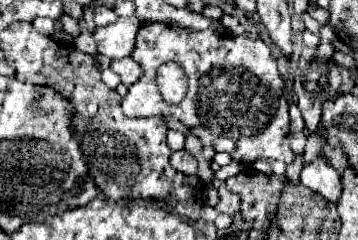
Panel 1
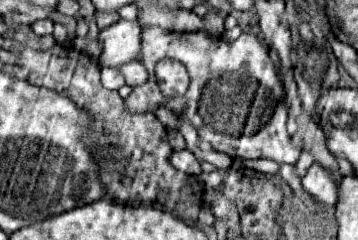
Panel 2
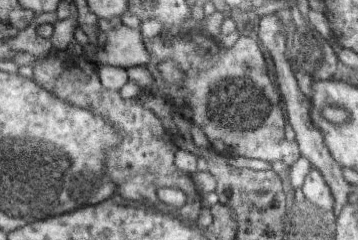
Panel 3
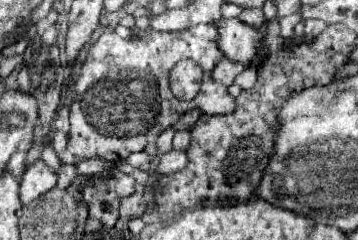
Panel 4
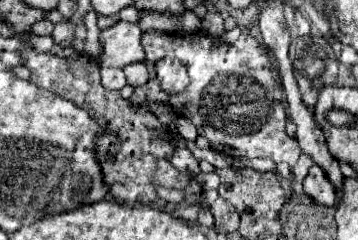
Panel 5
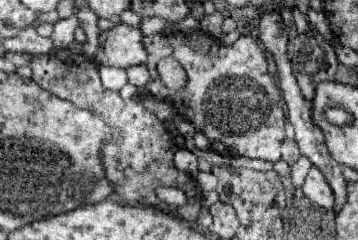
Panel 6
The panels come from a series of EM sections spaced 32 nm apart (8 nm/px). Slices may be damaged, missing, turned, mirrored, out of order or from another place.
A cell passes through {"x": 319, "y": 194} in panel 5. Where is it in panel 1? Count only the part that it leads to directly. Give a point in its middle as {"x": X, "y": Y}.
{"x": 321, "y": 179}

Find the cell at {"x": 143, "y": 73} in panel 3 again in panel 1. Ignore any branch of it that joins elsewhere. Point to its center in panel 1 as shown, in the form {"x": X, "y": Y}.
{"x": 130, "y": 71}

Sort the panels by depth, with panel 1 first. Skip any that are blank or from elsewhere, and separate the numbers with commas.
1, 4, 2, 5, 6, 3

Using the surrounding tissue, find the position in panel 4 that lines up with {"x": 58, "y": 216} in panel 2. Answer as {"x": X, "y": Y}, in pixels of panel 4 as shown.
{"x": 299, "y": 216}

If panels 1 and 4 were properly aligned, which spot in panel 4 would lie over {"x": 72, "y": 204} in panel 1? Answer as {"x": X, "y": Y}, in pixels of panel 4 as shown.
{"x": 285, "y": 204}

